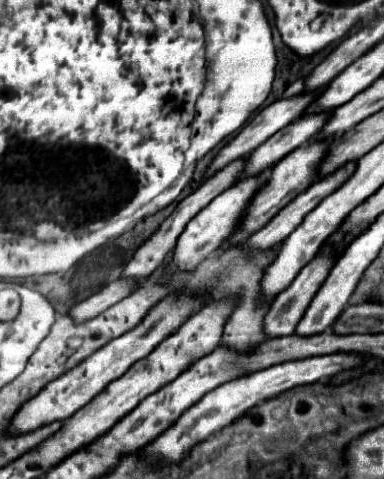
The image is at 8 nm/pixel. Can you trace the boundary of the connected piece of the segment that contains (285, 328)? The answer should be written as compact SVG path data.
M324 244L324 246L320 248L320 252L318 252L318 254L316 254L316 256L314 256L314 258L298 272L298 276L294 278L294 282L292 282L286 290L282 290L282 292L276 296L276 300L270 304L270 310L268 310L266 320L264 320L264 330L266 330L266 334L268 334L270 338L294 334L294 330L296 330L300 318L304 316L304 312L306 312L308 304L312 302L314 294L318 292L318 288L320 288L322 282L326 280L328 272L330 272L332 266L336 264L338 256L340 256L340 248L338 248L338 246Z

